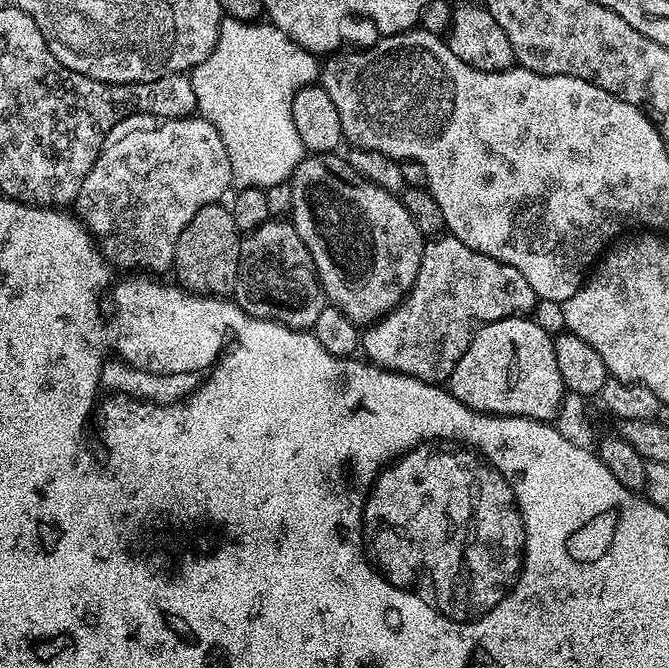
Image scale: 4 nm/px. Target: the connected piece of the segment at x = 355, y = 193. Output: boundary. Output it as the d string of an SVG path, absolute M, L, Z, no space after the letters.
M340 154L305 155L297 168L292 171L290 183L293 194L290 219L292 225L298 230L298 238L302 238L302 242L306 242L306 246L310 250L310 258L316 267L315 274L320 279L325 301L331 307L342 310L342 314L346 314L346 318L350 318L357 326L375 324L383 316L393 312L404 301L405 296L408 295L409 290L414 286L414 278L418 278L418 266L422 262L422 254L426 243L424 233L418 230L418 226L414 226L414 218L410 218L410 210L406 210L403 199L397 193L387 192L384 188L379 188L377 184L371 184L369 180L359 176L352 169L352 165L348 163L347 159L343 155L340 156Z

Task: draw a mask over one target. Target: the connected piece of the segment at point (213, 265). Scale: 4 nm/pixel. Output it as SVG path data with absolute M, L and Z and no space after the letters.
M223 203L202 206L202 210L198 210L198 214L194 214L194 218L190 218L182 230L174 250L172 263L180 287L198 296L227 297L238 274L241 239L231 211Z

